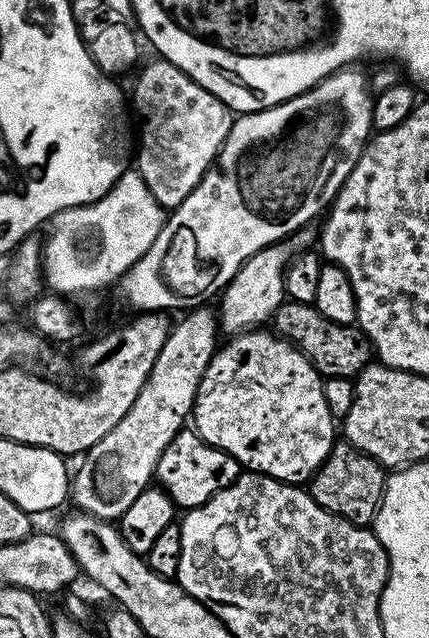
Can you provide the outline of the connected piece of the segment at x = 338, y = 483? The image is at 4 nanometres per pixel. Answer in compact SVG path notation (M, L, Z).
M339 439L329 451L323 466L311 478L309 492L311 498L329 512L336 513L338 517L344 517L355 525L367 527L374 522L379 510L384 484L384 466L379 465L357 447L350 445L347 440Z

